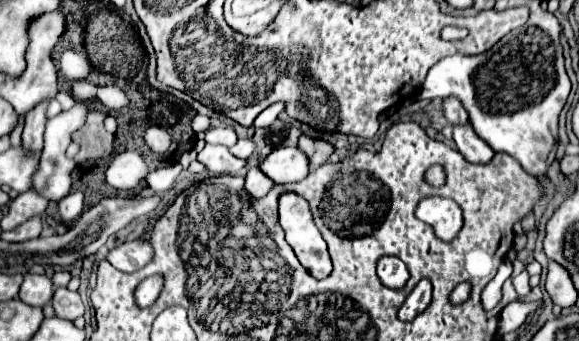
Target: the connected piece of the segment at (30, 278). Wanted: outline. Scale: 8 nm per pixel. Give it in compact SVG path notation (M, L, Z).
M34 273L24 275L24 283L20 289L20 299L24 303L44 307L52 299L52 295L54 295L54 285L52 285L50 277L34 275Z

